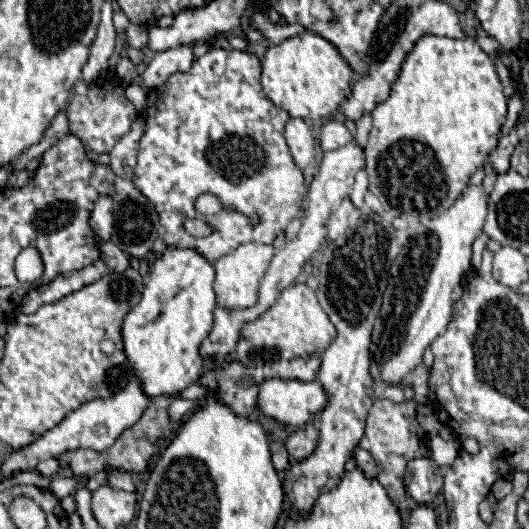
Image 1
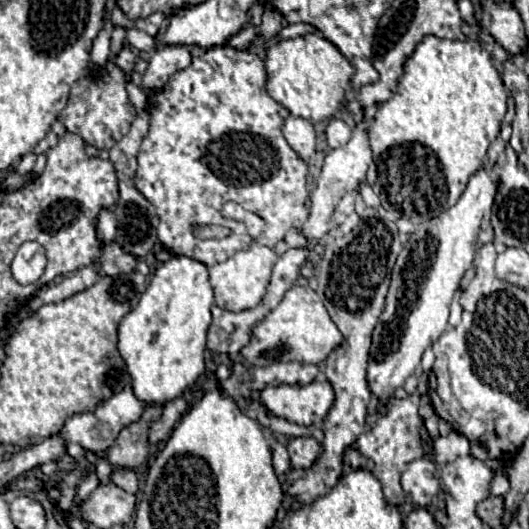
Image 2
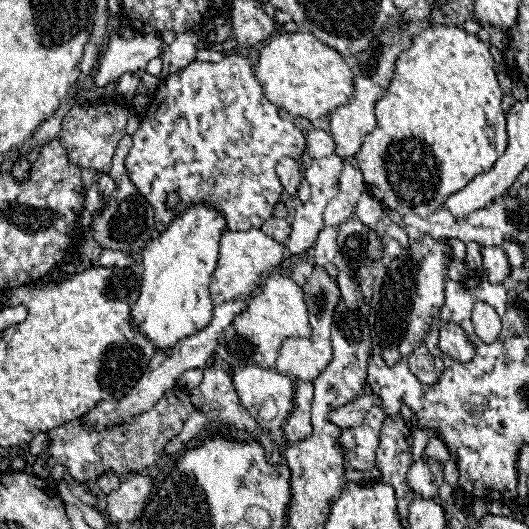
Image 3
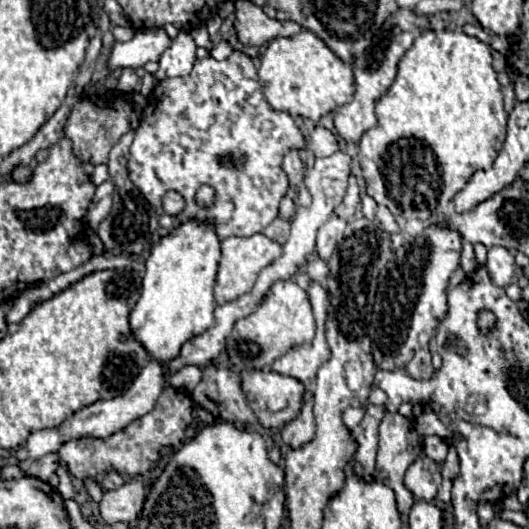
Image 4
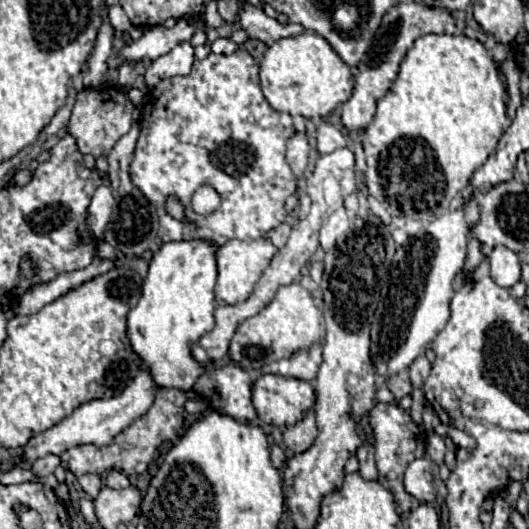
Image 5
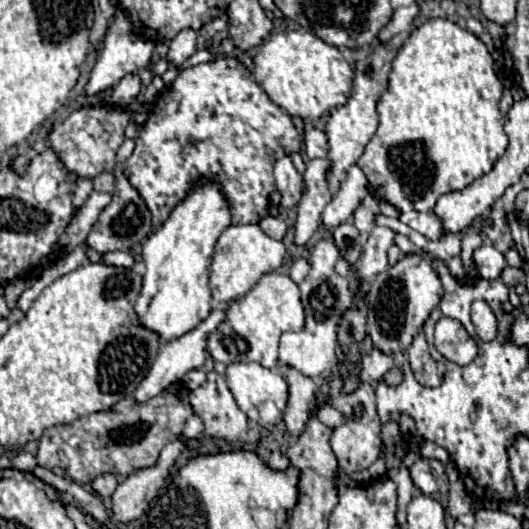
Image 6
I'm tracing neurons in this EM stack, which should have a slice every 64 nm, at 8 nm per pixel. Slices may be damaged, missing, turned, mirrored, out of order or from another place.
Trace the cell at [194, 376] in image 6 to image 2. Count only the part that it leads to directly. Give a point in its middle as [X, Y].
[163, 341]

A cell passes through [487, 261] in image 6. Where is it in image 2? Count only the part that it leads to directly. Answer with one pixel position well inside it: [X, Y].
[514, 266]

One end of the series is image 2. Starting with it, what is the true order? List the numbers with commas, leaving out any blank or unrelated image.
2, 1, 5, 4, 3, 6

